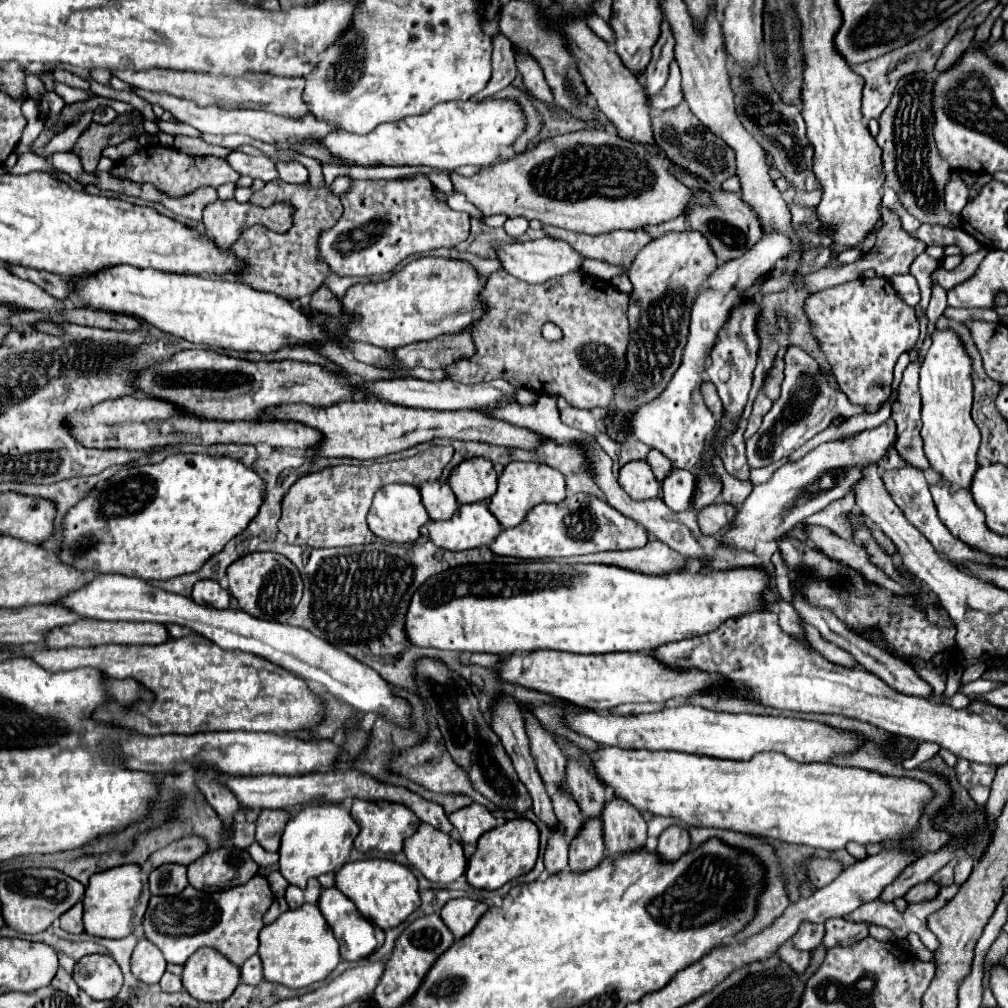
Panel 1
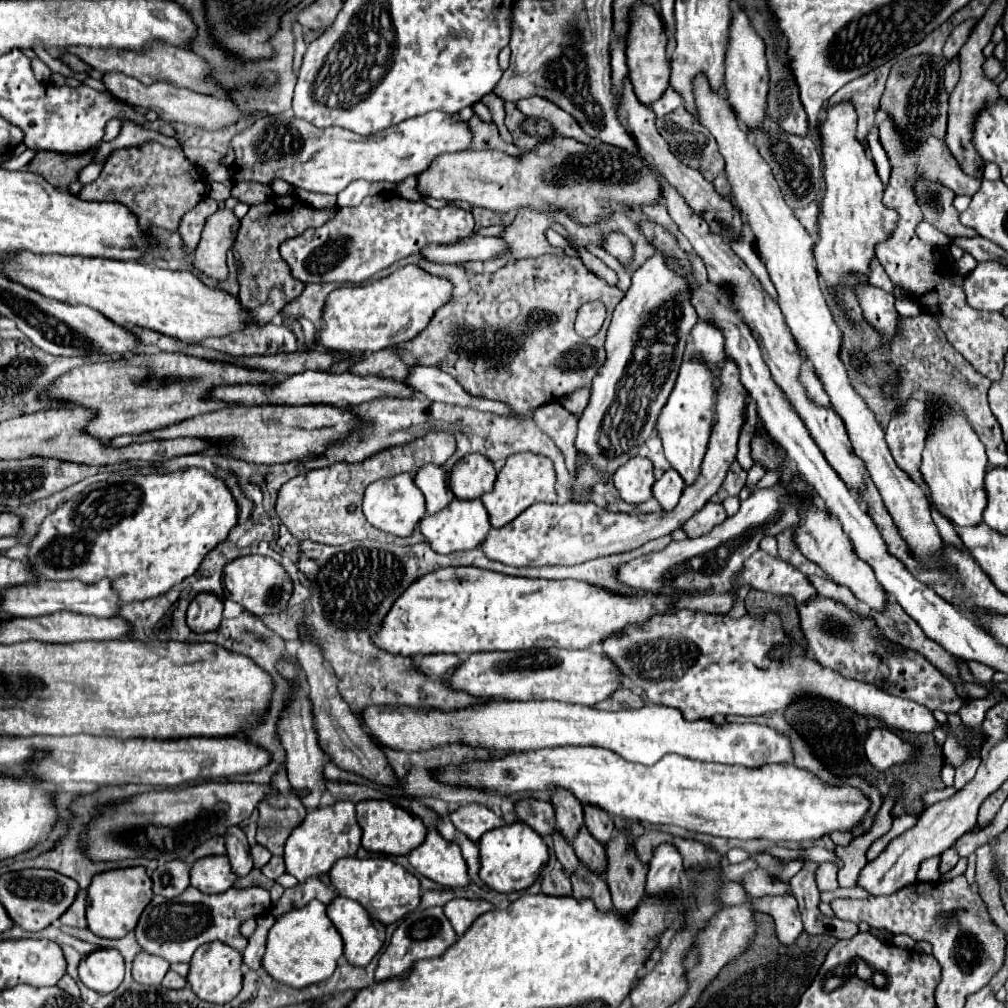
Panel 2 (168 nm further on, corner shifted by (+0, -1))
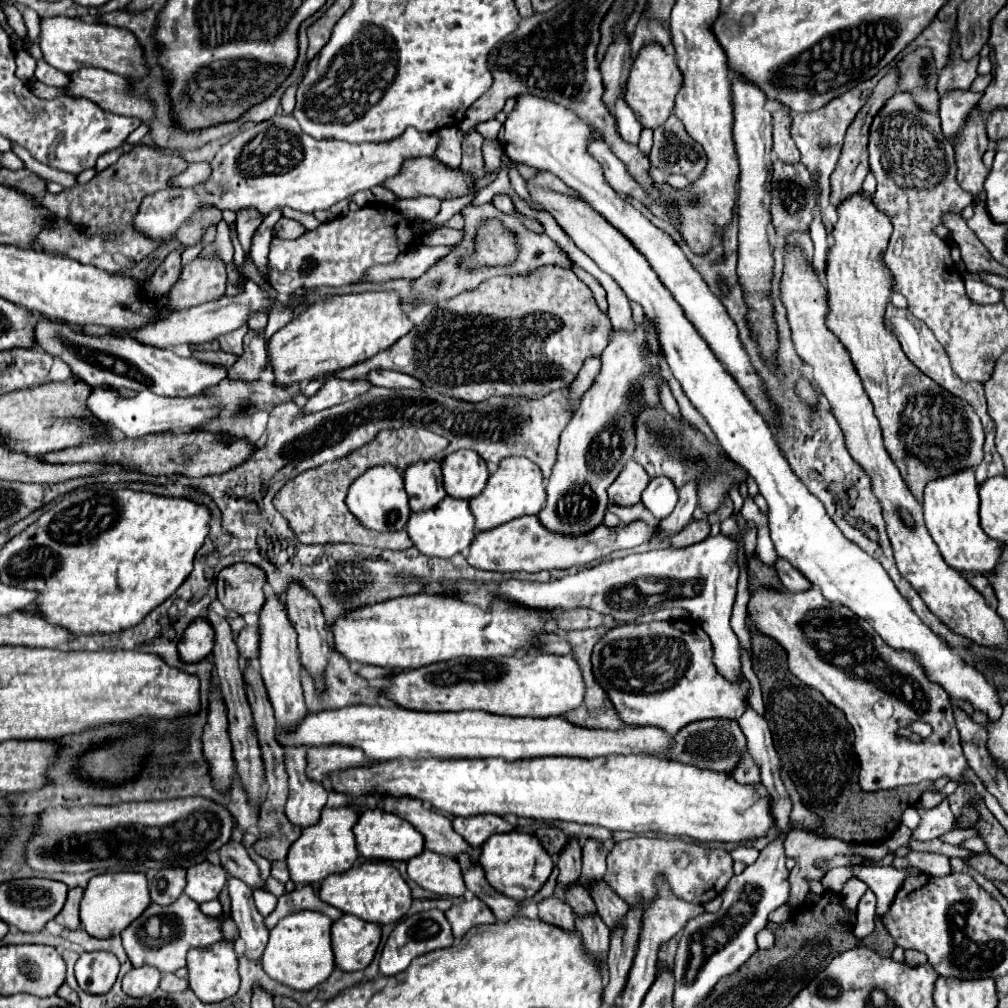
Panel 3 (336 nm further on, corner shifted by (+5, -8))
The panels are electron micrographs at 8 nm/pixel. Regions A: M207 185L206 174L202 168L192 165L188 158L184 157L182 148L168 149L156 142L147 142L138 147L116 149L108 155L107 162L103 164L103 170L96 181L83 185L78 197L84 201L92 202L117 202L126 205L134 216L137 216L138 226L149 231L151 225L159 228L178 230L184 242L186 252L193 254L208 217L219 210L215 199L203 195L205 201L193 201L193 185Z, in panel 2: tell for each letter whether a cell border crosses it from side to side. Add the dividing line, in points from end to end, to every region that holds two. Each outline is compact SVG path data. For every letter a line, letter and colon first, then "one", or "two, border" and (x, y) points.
A: two, border (195, 202), (194, 206), (179, 219), (178, 229)

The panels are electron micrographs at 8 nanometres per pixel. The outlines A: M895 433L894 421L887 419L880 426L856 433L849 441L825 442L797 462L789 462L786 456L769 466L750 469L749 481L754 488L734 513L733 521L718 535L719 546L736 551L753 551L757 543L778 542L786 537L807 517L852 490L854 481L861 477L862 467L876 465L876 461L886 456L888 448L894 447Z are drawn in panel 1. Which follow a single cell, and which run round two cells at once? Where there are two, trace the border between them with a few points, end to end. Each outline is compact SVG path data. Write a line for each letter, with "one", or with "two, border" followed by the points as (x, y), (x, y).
A: two, border (788, 462), (784, 463), (767, 481), (754, 486)

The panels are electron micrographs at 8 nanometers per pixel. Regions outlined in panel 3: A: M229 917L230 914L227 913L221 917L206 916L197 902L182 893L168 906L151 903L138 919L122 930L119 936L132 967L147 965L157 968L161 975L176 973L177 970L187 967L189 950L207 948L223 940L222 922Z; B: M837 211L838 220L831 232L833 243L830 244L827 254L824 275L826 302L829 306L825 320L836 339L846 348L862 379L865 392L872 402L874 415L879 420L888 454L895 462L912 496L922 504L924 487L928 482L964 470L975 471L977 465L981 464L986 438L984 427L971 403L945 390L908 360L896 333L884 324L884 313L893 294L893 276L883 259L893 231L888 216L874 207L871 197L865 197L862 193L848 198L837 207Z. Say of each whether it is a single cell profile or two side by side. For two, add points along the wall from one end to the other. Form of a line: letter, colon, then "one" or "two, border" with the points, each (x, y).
A: one
B: one

